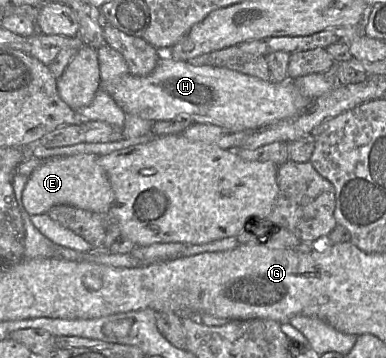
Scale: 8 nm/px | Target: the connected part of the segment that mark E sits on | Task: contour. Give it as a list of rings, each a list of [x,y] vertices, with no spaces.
[[[82,153],[43,160],[31,173],[23,191],[22,201],[30,215],[48,213],[53,206],[60,204],[108,213],[114,203],[114,197],[107,173],[99,163],[99,156]]]

